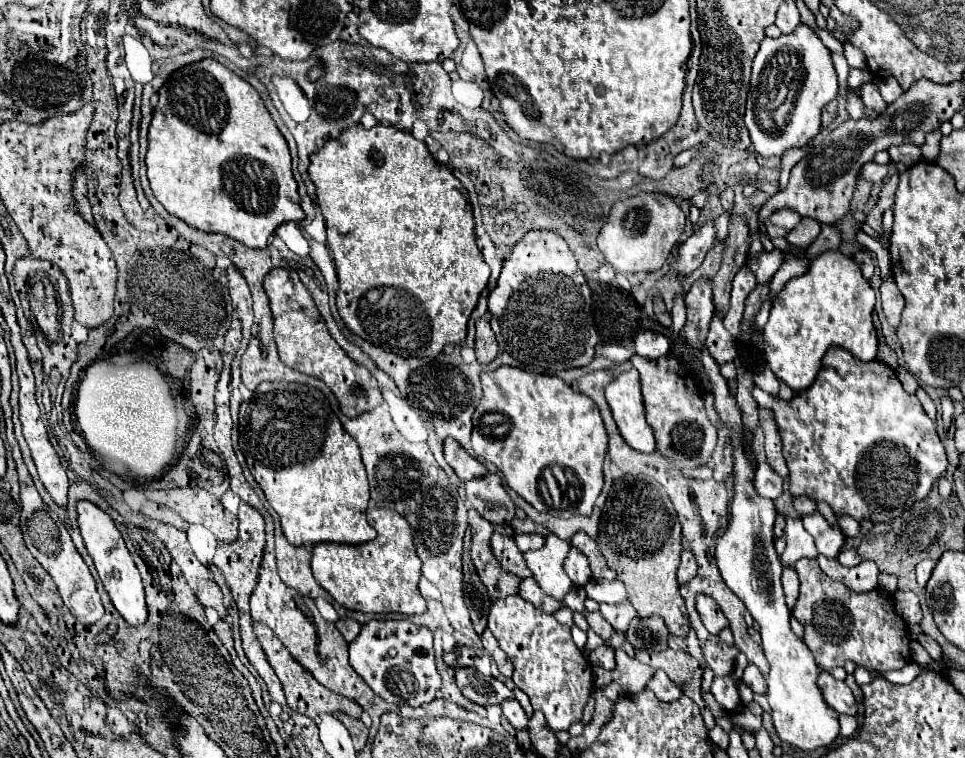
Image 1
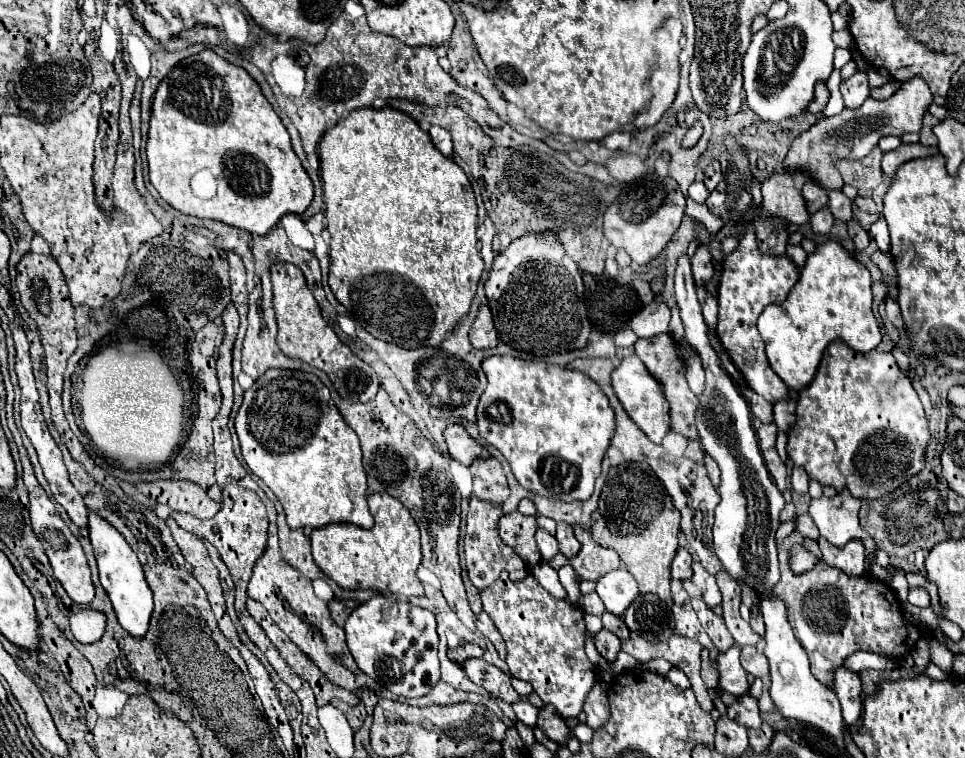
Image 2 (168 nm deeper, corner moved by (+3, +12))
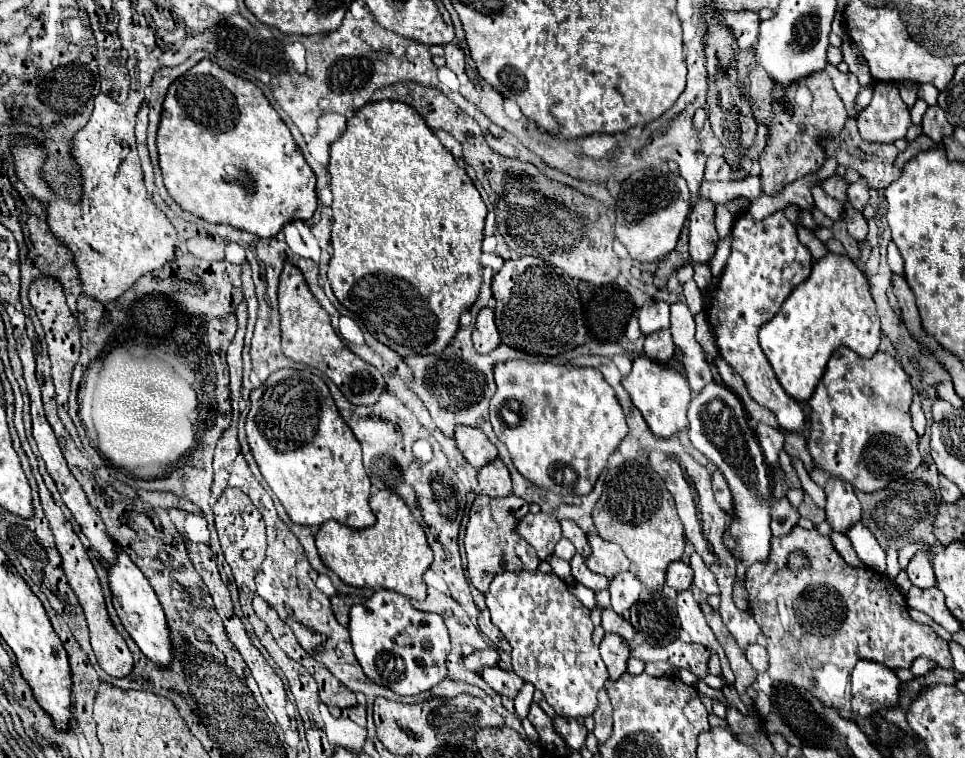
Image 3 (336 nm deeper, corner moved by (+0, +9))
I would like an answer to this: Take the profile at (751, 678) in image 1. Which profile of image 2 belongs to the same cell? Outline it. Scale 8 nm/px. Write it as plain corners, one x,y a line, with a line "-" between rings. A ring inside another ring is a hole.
743,646
741,648
741,664
749,674
753,674
757,678
769,676
769,662
767,662
765,654
757,652
755,646

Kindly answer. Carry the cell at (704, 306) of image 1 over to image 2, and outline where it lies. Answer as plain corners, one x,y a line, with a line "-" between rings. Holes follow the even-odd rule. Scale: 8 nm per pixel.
699,246
695,256
691,258
691,266
693,266
693,278
695,278
695,284
705,284
707,278
713,276
713,262
711,262
711,252
707,246

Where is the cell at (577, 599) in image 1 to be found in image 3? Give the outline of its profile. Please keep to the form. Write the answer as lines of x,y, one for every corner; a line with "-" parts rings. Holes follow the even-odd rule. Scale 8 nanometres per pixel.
572,583
572,585
568,585
568,591
572,591
572,595
576,595
576,599
584,605
584,607
588,607
588,609
594,609
596,607
596,601
594,601
594,591
592,589
588,589
588,587
584,587
584,585
580,585
580,583

